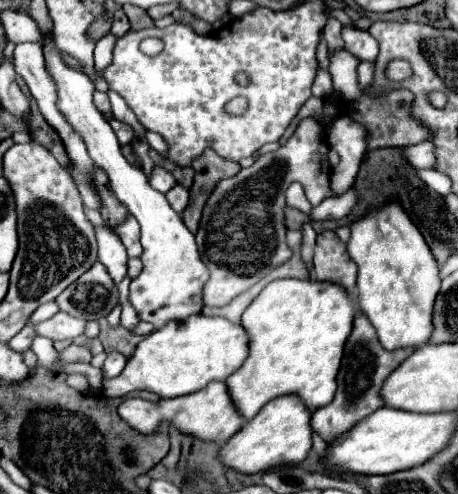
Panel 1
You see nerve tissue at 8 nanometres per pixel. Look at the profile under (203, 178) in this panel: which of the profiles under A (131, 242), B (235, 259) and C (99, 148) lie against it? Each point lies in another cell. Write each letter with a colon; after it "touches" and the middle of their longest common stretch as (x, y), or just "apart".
A: apart
B: touches (210, 195)
C: touches (186, 225)

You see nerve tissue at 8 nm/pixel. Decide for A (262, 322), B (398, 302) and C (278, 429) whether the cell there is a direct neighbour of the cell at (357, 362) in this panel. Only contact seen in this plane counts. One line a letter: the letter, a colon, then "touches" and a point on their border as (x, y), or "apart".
A: touches (340, 364)
B: touches (377, 334)
C: touches (309, 422)

